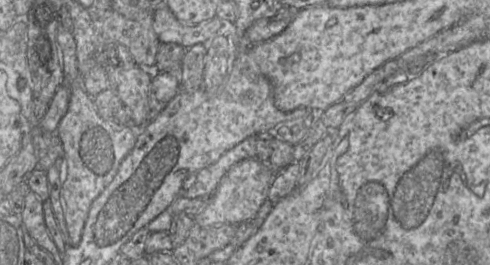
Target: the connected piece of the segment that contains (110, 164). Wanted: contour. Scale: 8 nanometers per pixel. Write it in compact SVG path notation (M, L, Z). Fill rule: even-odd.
M71 29L59 31L57 41L63 57L64 85L68 90L68 102L55 132L63 147L63 158L46 171L49 183L48 198L59 231L56 207L58 222L65 239L70 239L71 245L77 245L93 201L111 183L122 161L134 148L139 128L107 121L98 114L93 97L88 95L81 85L76 43ZM60 171L66 171L66 178L62 182L59 180Z

